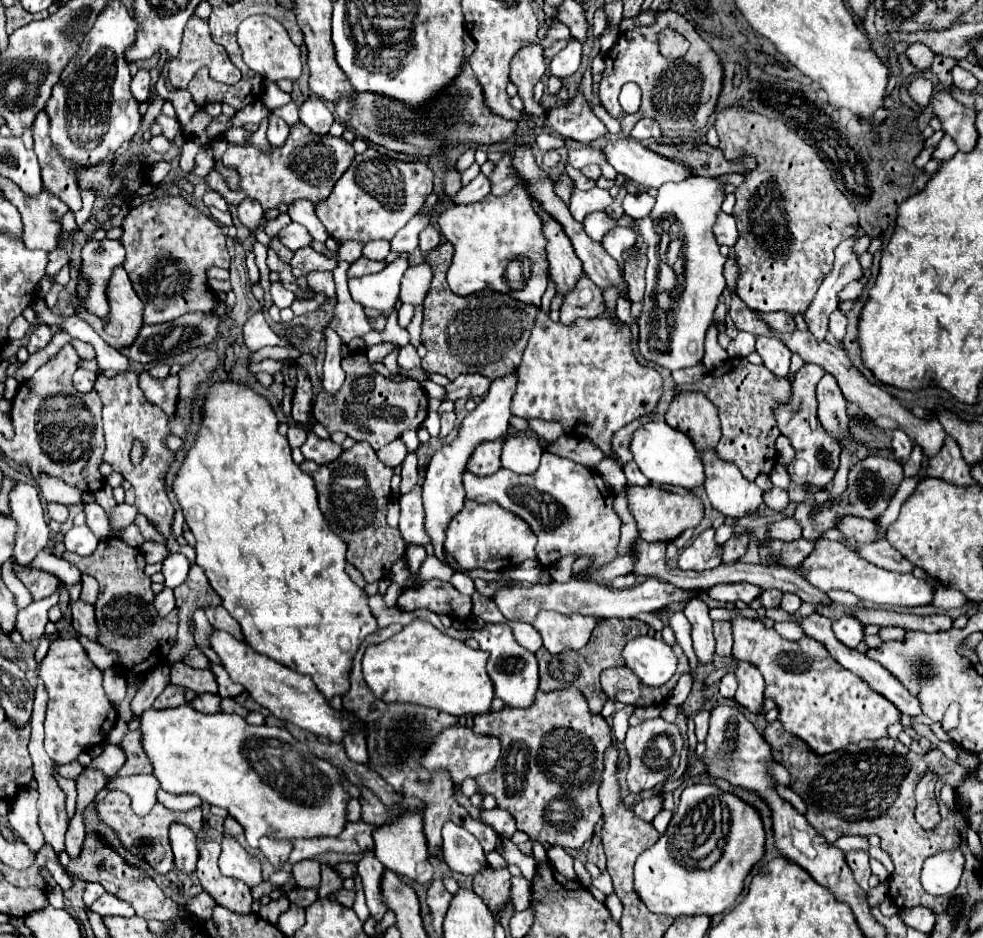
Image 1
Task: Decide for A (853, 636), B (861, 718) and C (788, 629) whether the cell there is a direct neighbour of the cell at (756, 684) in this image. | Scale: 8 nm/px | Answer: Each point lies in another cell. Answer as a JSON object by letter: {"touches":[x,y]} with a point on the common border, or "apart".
{"A":"apart","B":{"touches":[759,673]},"C":"apart"}

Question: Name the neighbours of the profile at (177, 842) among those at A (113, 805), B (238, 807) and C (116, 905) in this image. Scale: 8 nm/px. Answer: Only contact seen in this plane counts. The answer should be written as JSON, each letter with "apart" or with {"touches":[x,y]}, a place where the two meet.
{"A":{"touches":[169,838]},"B":"apart","C":"apart"}

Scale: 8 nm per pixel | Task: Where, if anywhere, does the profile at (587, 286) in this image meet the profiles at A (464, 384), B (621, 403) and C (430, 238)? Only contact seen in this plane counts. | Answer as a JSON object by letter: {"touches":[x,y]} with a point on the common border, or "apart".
{"A":"apart","B":{"touches":[581,318]},"C":"apart"}

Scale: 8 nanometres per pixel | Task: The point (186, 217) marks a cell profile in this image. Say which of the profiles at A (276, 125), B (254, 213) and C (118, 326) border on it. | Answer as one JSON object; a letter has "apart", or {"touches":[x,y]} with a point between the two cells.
{"A":"apart","B":"apart","C":{"touches":[135,292]}}

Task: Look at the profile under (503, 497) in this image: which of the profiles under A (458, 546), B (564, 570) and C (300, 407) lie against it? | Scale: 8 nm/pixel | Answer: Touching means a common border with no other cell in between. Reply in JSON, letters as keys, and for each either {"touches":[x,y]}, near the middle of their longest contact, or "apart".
{"A":{"touches":[515,515]},"B":{"touches":[562,557]},"C":"apart"}

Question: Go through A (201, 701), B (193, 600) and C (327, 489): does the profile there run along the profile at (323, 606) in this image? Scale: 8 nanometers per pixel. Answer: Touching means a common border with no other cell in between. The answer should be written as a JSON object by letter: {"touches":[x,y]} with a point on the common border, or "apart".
{"A":"apart","B":{"touches":[209,582]},"C":{"touches":[323,514]}}

